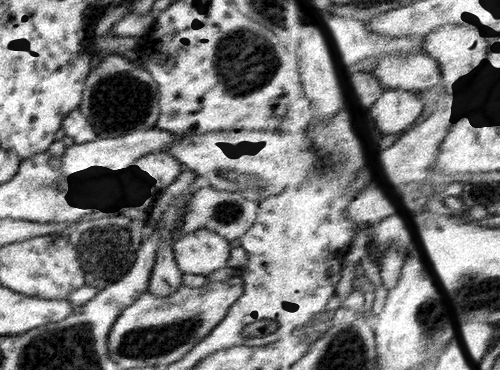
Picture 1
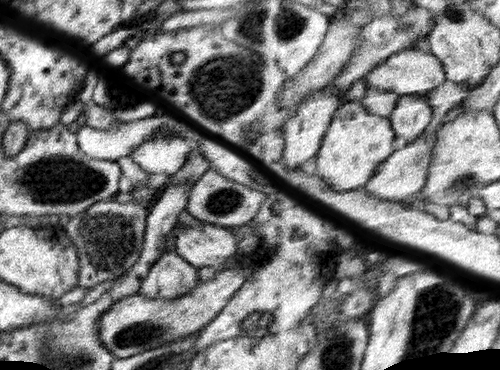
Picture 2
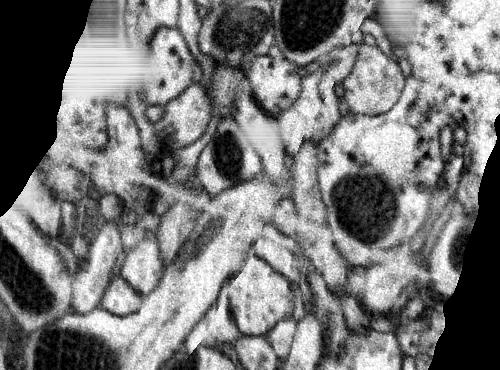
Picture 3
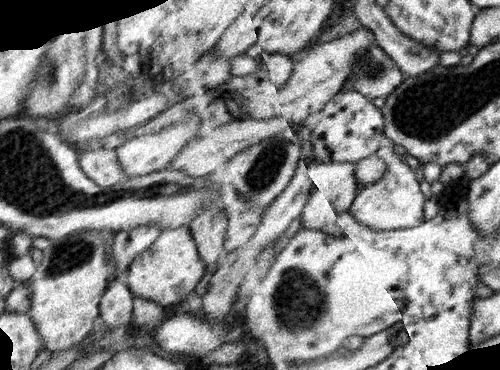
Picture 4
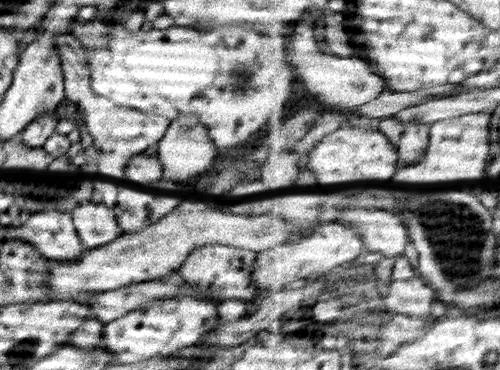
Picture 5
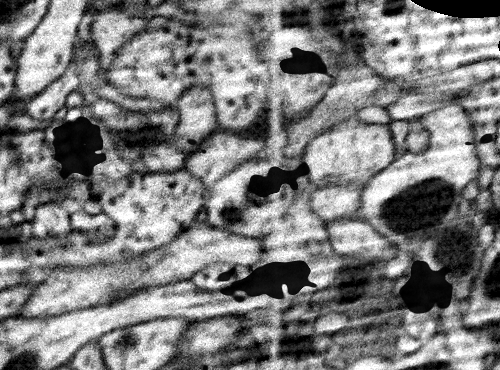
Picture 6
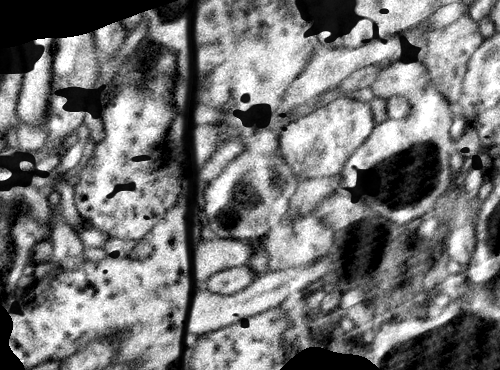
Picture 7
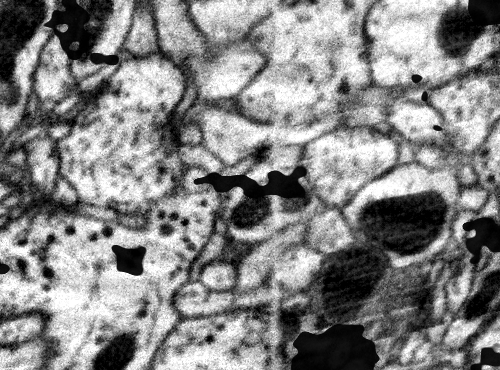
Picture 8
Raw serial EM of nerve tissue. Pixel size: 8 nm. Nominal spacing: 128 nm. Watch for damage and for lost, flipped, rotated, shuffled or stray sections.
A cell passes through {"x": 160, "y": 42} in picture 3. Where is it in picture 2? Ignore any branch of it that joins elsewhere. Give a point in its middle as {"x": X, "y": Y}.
{"x": 172, "y": 277}

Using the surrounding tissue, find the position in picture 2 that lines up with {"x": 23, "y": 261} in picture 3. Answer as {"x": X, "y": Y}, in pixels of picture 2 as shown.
{"x": 407, "y": 346}

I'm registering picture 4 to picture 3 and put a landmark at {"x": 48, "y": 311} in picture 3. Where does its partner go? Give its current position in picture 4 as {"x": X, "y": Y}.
{"x": 39, "y": 117}

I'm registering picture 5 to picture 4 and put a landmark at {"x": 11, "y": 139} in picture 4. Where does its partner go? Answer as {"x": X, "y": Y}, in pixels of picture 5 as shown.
{"x": 467, "y": 295}

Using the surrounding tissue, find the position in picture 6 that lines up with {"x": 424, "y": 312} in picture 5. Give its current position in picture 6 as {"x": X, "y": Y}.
{"x": 424, "y": 326}

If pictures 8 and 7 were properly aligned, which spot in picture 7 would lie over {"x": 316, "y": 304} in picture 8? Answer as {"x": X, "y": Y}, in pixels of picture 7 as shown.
{"x": 332, "y": 284}

